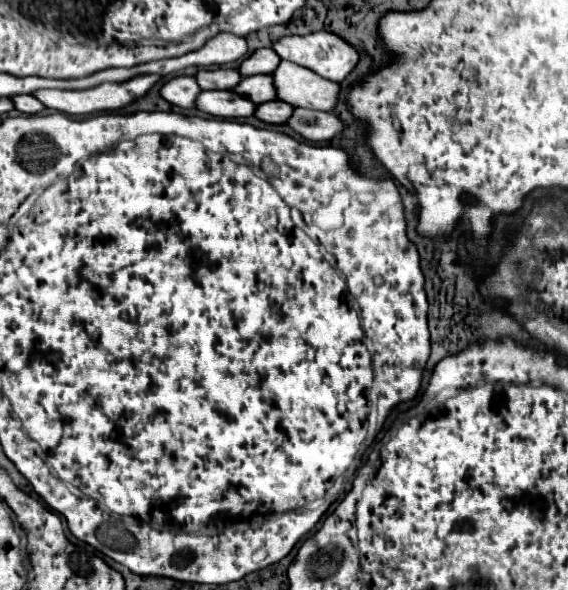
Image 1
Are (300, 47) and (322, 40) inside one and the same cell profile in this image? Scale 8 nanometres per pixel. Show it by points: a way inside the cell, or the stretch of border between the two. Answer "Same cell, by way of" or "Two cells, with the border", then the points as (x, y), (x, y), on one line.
Same cell, by way of (315, 42)

